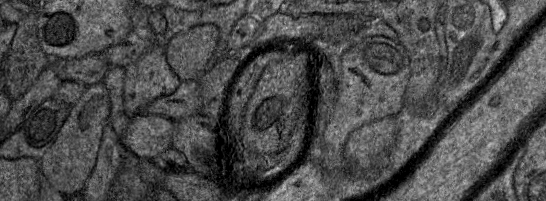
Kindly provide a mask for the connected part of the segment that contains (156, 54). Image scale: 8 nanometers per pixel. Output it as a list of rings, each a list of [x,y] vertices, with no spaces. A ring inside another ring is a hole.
[[[154,45],[137,61],[125,67],[123,100],[124,112],[129,118],[144,112],[144,109],[155,99],[173,94],[182,82],[167,62],[166,47]]]

